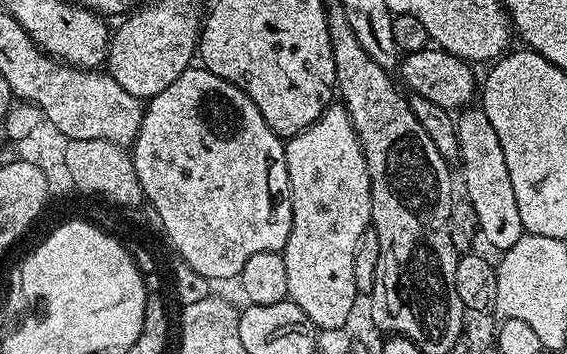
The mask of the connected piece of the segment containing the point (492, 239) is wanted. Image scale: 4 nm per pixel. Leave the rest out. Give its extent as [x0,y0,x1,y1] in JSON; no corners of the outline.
[457,106,523,250]

